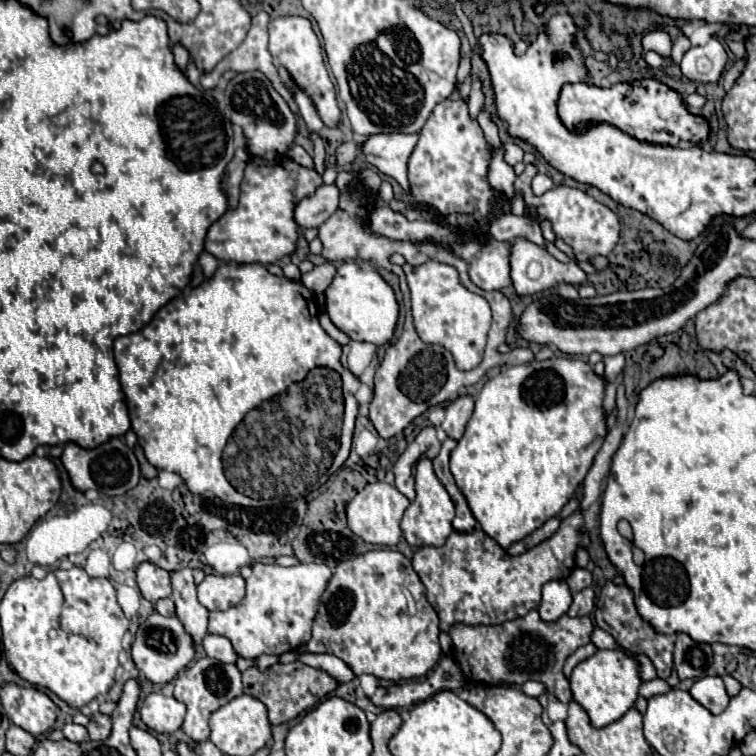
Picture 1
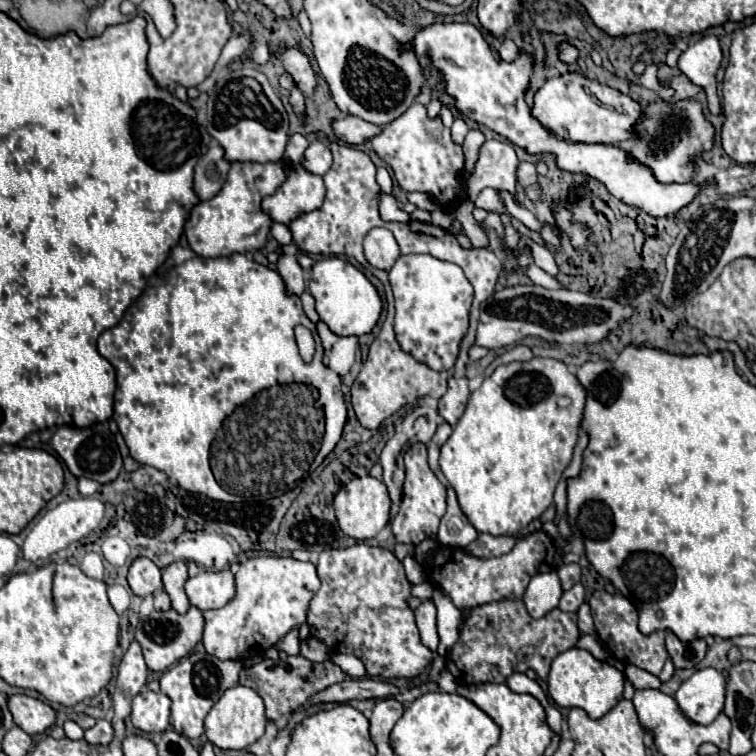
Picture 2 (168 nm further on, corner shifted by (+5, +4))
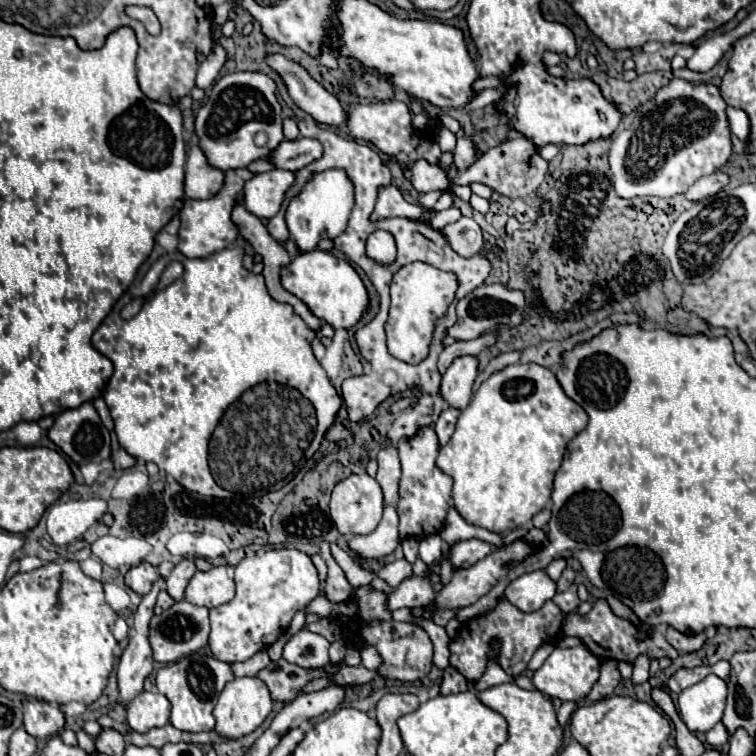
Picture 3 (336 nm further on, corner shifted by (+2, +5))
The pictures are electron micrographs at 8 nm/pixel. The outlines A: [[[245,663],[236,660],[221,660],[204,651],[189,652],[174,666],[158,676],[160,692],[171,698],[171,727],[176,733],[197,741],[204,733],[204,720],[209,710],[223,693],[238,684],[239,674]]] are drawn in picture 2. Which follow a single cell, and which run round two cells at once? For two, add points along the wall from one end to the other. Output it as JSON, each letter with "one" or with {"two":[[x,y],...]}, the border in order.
{"A":"one"}

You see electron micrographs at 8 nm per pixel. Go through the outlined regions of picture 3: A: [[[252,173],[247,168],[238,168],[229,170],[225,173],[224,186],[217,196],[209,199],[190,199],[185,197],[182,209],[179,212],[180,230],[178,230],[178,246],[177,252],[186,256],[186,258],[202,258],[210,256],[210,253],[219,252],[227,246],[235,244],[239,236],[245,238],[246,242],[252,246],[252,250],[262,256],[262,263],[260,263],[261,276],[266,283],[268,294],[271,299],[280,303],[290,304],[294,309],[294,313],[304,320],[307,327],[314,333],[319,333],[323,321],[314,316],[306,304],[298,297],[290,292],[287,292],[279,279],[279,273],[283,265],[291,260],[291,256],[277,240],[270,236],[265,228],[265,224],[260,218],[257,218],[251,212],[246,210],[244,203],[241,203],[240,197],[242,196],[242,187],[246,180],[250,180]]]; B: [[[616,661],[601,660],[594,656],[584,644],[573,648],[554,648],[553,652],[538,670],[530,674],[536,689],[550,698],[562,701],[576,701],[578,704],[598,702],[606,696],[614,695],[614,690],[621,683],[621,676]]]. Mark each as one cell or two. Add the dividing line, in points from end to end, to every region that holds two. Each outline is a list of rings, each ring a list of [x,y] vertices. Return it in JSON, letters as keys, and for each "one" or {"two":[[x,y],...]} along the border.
{"A":{"two":[[239,200],[230,209],[230,219],[237,228],[239,235]]},"B":{"two":[[602,660],[600,662],[599,675],[585,694],[582,703]]}}

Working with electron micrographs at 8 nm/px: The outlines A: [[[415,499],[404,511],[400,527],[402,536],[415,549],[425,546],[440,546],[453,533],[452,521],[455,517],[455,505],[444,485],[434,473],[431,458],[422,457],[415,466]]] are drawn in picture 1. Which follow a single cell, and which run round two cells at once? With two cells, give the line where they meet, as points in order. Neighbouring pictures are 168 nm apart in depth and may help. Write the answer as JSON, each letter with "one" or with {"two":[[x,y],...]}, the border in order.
{"A":"one"}

